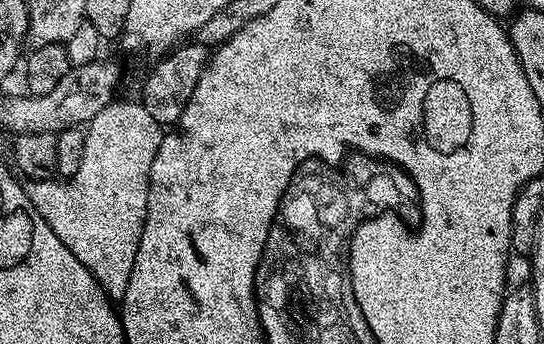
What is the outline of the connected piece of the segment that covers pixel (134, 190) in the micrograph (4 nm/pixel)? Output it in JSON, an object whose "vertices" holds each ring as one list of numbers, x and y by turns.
{"vertices":[[136,99,119,100,99,110,99,114,89,120,84,133,83,162,79,162,79,170,75,170,75,174,64,182,57,182,61,184,25,180,25,193,47,226,55,230,59,242,63,242,63,246,67,246,67,250,71,250,71,254,75,254,75,258,91,270,110,300,120,302,127,290,127,282,131,282,139,238,143,238,151,162,155,162,155,154,161,145,163,126,155,122,155,118,151,118,151,114,147,114,145,107]]}

